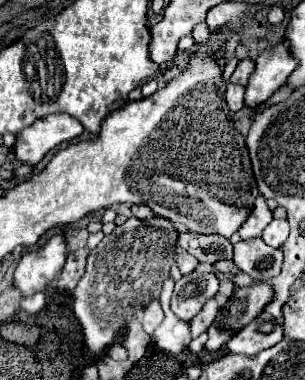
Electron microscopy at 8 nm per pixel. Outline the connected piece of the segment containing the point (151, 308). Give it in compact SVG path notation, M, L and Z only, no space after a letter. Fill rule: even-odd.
M150 302L144 308L144 316L142 316L142 328L146 334L152 334L164 320L164 312L160 308L160 302Z

